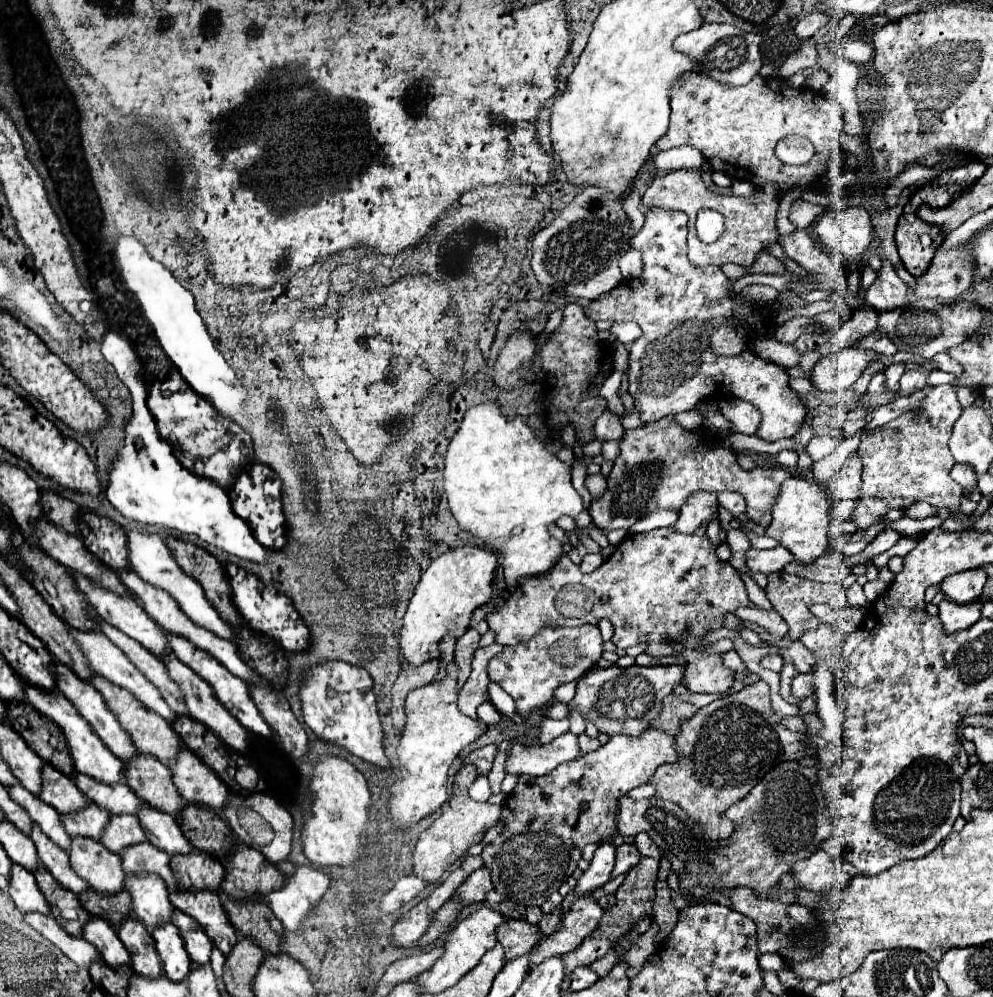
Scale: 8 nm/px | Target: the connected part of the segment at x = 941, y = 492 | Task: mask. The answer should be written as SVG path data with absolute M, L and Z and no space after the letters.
M935 386L921 408L905 412L889 424L869 430L861 438L859 452L863 454L863 474L861 474L861 496L851 514L851 520L859 528L869 528L877 524L879 516L885 516L891 508L907 508L913 502L929 502L935 508L957 510L963 490L949 476L955 460L949 452L951 426L959 418L961 404L953 386Z

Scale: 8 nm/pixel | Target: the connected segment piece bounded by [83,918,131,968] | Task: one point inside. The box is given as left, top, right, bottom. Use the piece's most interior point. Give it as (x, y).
(104, 938)

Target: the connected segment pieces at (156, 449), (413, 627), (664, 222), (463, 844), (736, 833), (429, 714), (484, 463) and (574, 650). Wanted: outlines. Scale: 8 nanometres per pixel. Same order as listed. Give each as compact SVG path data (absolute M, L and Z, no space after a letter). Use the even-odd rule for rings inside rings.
M107 332L101 340L101 352L117 370L117 376L133 396L133 418L127 426L127 440L113 462L113 468L109 470L109 480L105 486L105 496L113 508L139 524L163 526L181 534L195 534L201 542L211 544L227 554L255 564L269 564L271 552L257 542L251 526L233 512L229 494L219 490L219 486L213 482L207 482L183 468L181 462L171 456L171 446L159 438L155 422L145 406L147 388L141 378L141 364L131 344L123 336Z
M457 546L439 558L435 558L423 572L413 598L409 600L401 628L401 652L405 662L421 664L431 658L439 658L439 642L445 634L459 638L465 634L471 622L473 610L491 600L495 554L477 546Z
M649 210L645 214L645 224L643 228L631 238L631 246L641 252L643 258L643 272L639 278L633 278L631 282L621 282L611 294L603 294L603 298L597 298L595 302L589 304L585 314L591 320L613 320L613 322L623 322L623 320L633 320L641 326L643 334L631 344L629 350L629 394L635 400L635 408L641 416L643 422L655 422L663 416L669 414L679 414L693 410L697 402L713 396L735 396L745 402L751 402L763 416L763 422L759 426L757 436L763 438L765 442L775 442L781 438L791 438L795 436L807 416L807 408L801 402L799 394L789 386L789 376L787 370L775 362L761 360L753 356L753 352L745 346L739 354L735 356L719 356L713 354L709 332L707 332L707 322L711 326L723 326L729 320L735 320L741 328L751 330L759 322L769 320L771 310L767 306L755 306L745 294L733 292L733 282L727 278L719 266L703 266L695 268L691 262L687 262L687 214L683 212L671 212L671 210Z
M465 764L457 776L455 776L455 784L453 784L453 794L447 802L447 806L443 808L443 812L433 820L433 824L421 832L415 852L413 852L413 872L417 876L421 876L425 882L439 882L441 876L445 874L445 870L449 866L453 866L455 860L463 858L465 852L481 842L483 834L497 824L497 820L501 818L501 804L489 804L489 802L475 802L473 798L469 798L467 790L473 784L473 780L479 778L479 772L473 764Z
M781 762L775 766L741 802L735 802L725 816L735 822L729 844L711 854L711 866L707 866L707 860L685 864L685 874L679 880L687 894L693 884L701 884L717 888L747 886L759 896L767 896L779 886L781 876L789 874L797 860L815 854L835 828L819 790L817 768L801 766L799 762Z
M447 666L447 676L443 680L433 680L421 688L415 688L407 694L407 724L403 728L401 744L399 744L399 760L405 768L403 780L391 786L391 798L389 798L389 810L391 818L397 828L415 826L419 820L423 820L427 814L441 808L441 804L449 798L447 790L447 778L449 768L453 760L459 756L459 752L475 742L481 736L481 726L475 718L469 718L459 712L457 698L457 666Z
M495 400L471 406L465 412L461 428L453 436L445 454L445 494L459 526L487 542L503 556L505 580L519 580L549 572L563 556L563 544L549 534L549 524L563 514L575 518L583 510L583 500L571 486L571 468L549 452L547 444L537 438L521 418L507 420ZM515 526L521 526L523 532L511 534Z
M583 624L579 628L543 628L535 638L505 646L487 666L489 680L499 684L517 706L517 714L529 720L541 708L547 708L555 700L555 690L571 680L577 680L591 670L603 654L603 640L597 626Z

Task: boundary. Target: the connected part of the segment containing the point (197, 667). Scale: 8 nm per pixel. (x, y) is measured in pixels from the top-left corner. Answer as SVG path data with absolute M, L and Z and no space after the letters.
M167 634L169 636L169 642L173 646L173 654L183 662L187 664L195 674L199 674L215 692L215 696L221 700L221 704L253 734L259 734L259 736L265 736L265 738L271 738L273 736L273 730L267 726L267 722L263 720L263 716L259 714L253 698L251 698L251 692L249 692L249 686L245 682L239 682L239 678L235 678L231 672L225 670L225 666L221 666L219 662L215 662L209 654L203 654L201 650L197 650L195 646L191 646L185 638L179 638L175 634Z

